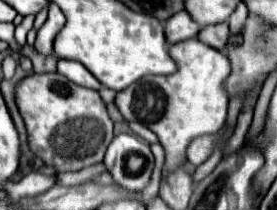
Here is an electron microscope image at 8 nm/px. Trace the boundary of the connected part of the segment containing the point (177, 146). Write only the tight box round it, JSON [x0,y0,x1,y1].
[116,39,232,181]

